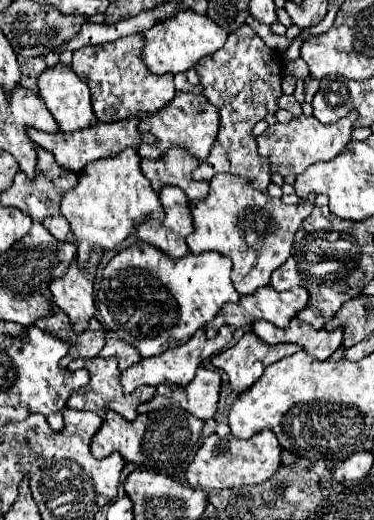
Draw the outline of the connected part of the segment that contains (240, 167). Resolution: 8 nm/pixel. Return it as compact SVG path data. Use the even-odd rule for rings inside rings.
M241 24L239 30L229 34L225 46L213 56L201 60L201 64L195 70L199 74L205 98L219 108L221 126L209 158L201 162L199 168L193 172L193 180L209 182L213 174L227 172L245 178L255 190L267 192L267 186L271 182L269 162L257 154L257 144L255 136L251 134L251 128L267 114L275 114L279 110L277 98L283 94L283 64L279 54L273 48L269 48L263 42L263 38L257 36L255 30L251 30L247 24Z

